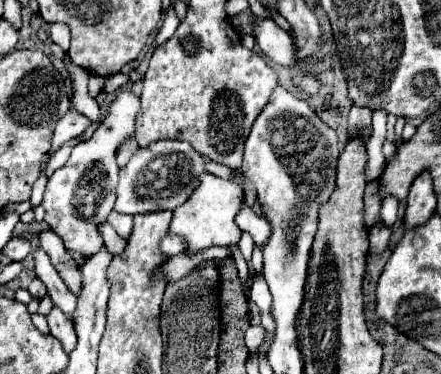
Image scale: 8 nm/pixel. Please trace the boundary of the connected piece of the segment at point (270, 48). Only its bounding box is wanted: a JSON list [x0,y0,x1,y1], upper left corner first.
[251,17,295,67]

